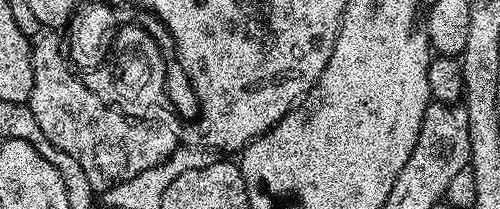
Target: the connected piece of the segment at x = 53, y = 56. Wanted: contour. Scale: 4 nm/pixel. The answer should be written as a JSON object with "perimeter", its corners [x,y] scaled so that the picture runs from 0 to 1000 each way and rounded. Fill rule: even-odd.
{"perimeter":[[[90,144],[80,158],[64,196],[66,254],[62,258],[62,335],[66,340],[66,407],[62,411],[62,450],[58,455],[56,517],[70,565],[70,584],[78,584],[78,622],[86,622],[86,641],[94,660],[94,679],[102,679],[102,699],[110,699],[118,718],[126,718],[126,737],[134,737],[142,756],[150,756],[150,775],[158,775],[158,799],[166,813],[166,833],[174,833],[174,871],[182,871],[182,890],[196,919],[204,923],[222,890],[230,890],[238,871],[254,871],[254,852],[270,852],[270,833],[286,833],[286,813],[302,813],[306,794],[318,794],[322,775],[332,766],[358,699],[354,670],[354,632],[344,612],[338,584],[276,584],[272,569],[260,565],[248,536],[236,526],[224,493],[200,478],[158,368],[156,349],[142,321],[140,292],[134,282],[132,254],[126,244],[126,172],[114,144]]]}

